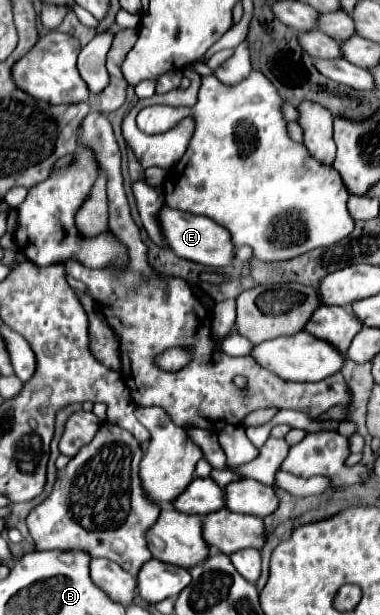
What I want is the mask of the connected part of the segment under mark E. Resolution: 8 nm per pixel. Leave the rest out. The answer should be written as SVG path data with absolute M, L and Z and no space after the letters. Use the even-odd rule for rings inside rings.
M164 206L160 212L160 226L162 226L162 234L166 236L168 246L172 248L172 252L176 256L192 260L202 266L210 266L210 268L228 268L234 264L236 252L234 252L228 230L224 230L220 224L212 222L210 218L172 210L172 208Z

